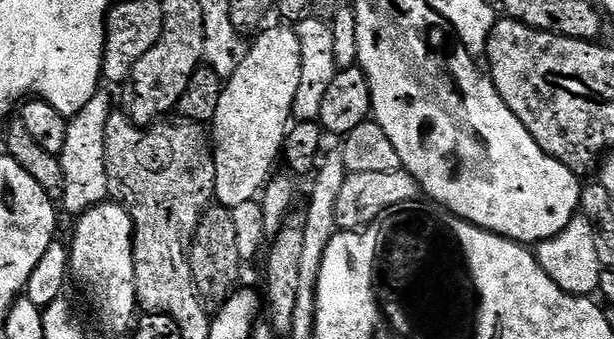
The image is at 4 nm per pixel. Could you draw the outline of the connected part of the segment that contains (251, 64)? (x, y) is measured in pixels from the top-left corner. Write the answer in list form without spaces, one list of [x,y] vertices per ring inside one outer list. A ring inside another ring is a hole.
[[[264,27],[254,37],[255,44],[253,40],[241,66],[237,66],[235,73],[226,77],[221,103],[217,106],[213,121],[215,200],[225,208],[236,208],[256,199],[267,187],[267,181],[276,171],[275,160],[277,164],[283,151],[283,140],[293,120],[297,86],[301,86],[301,42],[297,42],[294,27],[279,27],[283,28]]]

